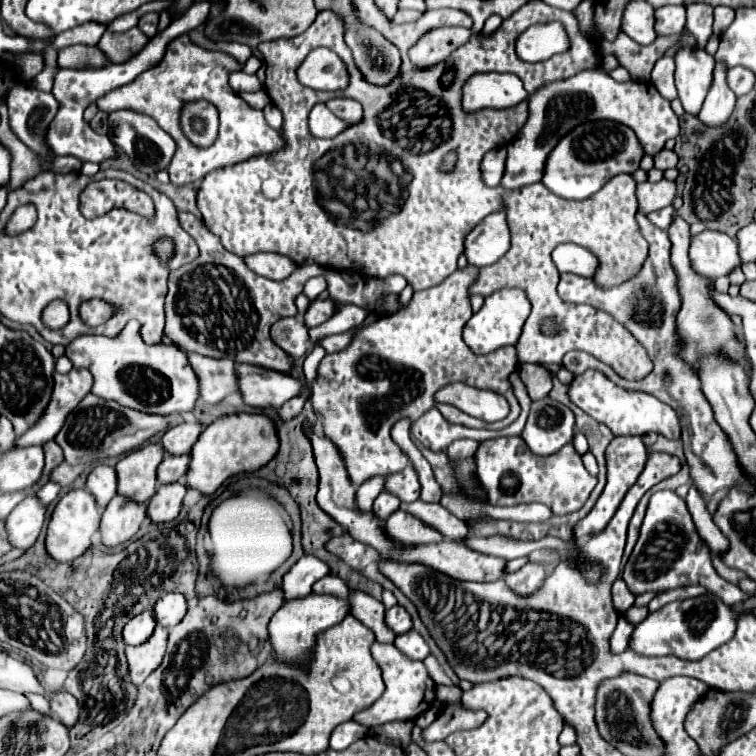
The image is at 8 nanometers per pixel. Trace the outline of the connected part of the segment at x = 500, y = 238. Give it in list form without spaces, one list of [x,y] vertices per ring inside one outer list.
[[[498,210],[486,216],[464,242],[464,252],[470,264],[484,268],[502,258],[510,248],[510,232],[506,212]]]

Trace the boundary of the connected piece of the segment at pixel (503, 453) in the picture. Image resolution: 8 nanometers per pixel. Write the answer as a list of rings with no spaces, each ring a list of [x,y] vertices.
[[[502,436],[486,440],[474,454],[476,478],[486,490],[486,502],[494,506],[516,506],[540,502],[546,504],[554,516],[564,516],[580,510],[596,486],[596,478],[588,474],[582,464],[582,456],[572,444],[566,444],[560,452],[550,456],[538,456],[530,452],[520,436]]]

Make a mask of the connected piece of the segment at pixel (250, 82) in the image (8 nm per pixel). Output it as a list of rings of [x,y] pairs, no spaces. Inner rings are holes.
[[[238,70],[238,72],[230,74],[230,86],[238,92],[256,92],[256,90],[260,90],[258,78],[252,76],[252,74],[246,74],[244,70]]]

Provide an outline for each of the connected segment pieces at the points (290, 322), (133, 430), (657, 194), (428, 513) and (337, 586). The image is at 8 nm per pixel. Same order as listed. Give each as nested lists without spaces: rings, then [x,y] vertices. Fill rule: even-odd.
[[[288,316],[280,322],[274,322],[270,328],[270,336],[274,344],[282,346],[282,350],[292,358],[298,360],[308,350],[308,328],[304,320],[296,316]]]
[[[88,394],[66,418],[62,430],[56,434],[56,442],[64,452],[68,464],[84,464],[88,460],[102,460],[112,456],[122,456],[138,446],[144,446],[152,436],[168,428],[166,416],[154,416],[126,408],[112,400],[102,400],[94,394]]]
[[[662,178],[660,182],[640,182],[636,184],[636,198],[638,198],[638,212],[648,214],[670,206],[676,196],[676,184]]]
[[[416,500],[412,504],[402,504],[400,508],[412,516],[418,516],[422,522],[428,522],[428,526],[434,526],[448,540],[464,542],[470,536],[466,522],[450,514],[442,504],[428,504],[428,502]]]
[[[324,576],[322,580],[314,582],[312,586],[314,594],[330,594],[330,596],[348,596],[348,586],[344,580],[336,578],[336,576]]]

